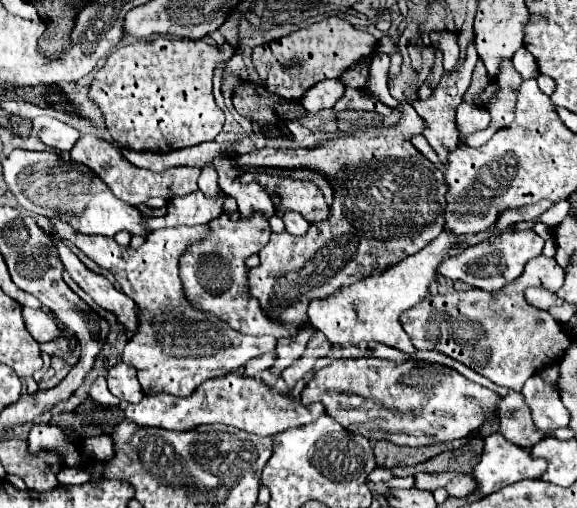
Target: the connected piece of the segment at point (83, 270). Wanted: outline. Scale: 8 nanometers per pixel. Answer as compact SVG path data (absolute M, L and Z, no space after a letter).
M49 235L57 247L57 253L61 257L63 267L67 269L67 273L71 275L71 279L89 295L93 297L93 301L103 307L105 311L113 313L117 317L117 321L121 323L123 331L127 337L131 337L137 329L137 311L135 311L135 303L133 299L129 299L125 293L117 291L103 275L97 275L93 271L89 271L75 253L71 253L71 249L57 239L55 235Z

